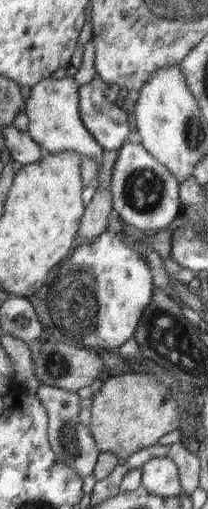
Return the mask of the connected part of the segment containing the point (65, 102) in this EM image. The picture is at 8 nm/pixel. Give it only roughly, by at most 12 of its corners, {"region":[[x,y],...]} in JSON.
{"region":[[79,84],[33,85],[27,134],[48,152],[100,167],[105,150],[80,119]]}

